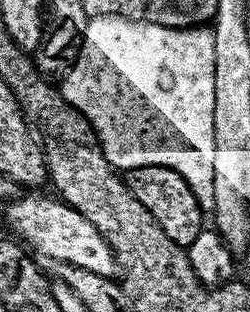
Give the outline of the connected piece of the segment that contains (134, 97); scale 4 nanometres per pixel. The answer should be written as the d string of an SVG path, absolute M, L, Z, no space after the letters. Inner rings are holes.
M91 17L86 22L78 60L60 81L68 103L92 123L110 165L119 171L149 165L174 169L186 180L188 187L192 187L196 199L206 211L214 208L216 47L213 37L214 30L210 27L173 29L156 23L130 21L127 17Z

